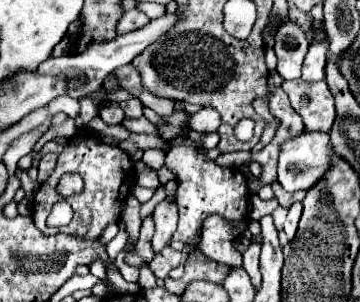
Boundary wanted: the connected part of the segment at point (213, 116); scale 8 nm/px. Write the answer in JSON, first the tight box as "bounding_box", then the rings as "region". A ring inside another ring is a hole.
{"bounding_box":[189,107,220,133],"region":[[[210,107],[203,108],[189,116],[189,127],[200,133],[216,132],[220,124],[219,113]]]}

